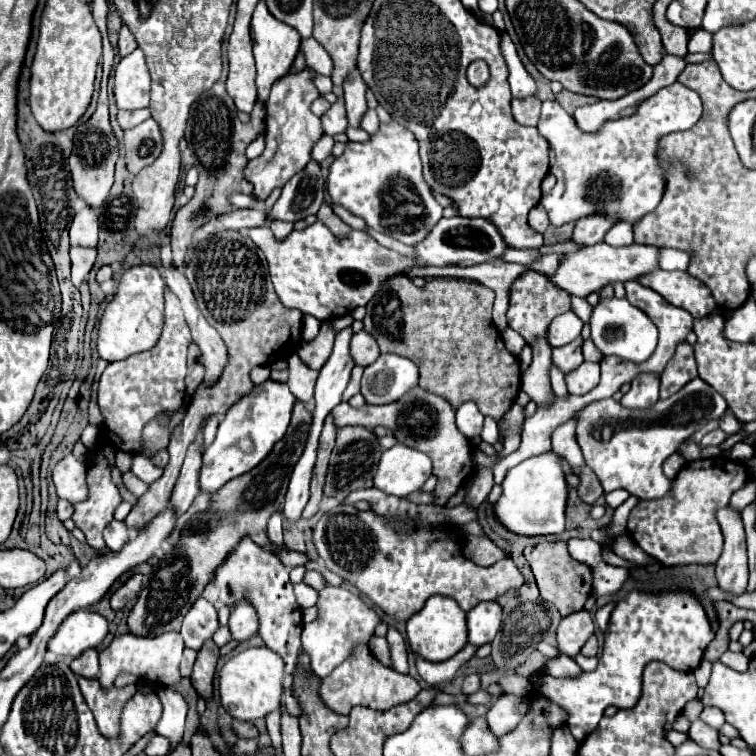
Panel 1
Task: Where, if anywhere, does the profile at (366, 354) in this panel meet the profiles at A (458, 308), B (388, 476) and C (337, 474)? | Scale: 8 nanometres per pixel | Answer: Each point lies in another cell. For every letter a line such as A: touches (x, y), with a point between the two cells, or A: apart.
A: touches (374, 339)
B: apart
C: apart

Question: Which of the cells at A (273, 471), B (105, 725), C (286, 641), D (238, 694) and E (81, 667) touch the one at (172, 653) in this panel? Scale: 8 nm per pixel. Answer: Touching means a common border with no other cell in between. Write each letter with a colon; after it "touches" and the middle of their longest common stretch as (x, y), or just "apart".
A: touches (153, 636)
B: touches (102, 685)
C: apart
D: apart
E: touches (99, 665)

